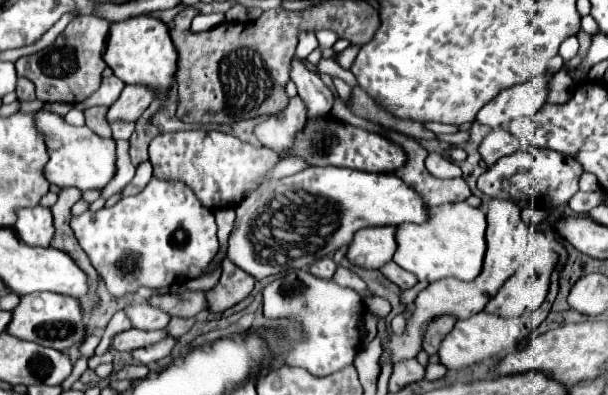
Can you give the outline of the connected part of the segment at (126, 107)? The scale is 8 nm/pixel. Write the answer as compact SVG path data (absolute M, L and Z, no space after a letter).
M125 86L119 100L109 108L107 112L107 120L127 120L127 122L135 122L139 120L139 116L143 114L143 110L151 104L155 96L151 94L151 90L147 90L147 86Z

